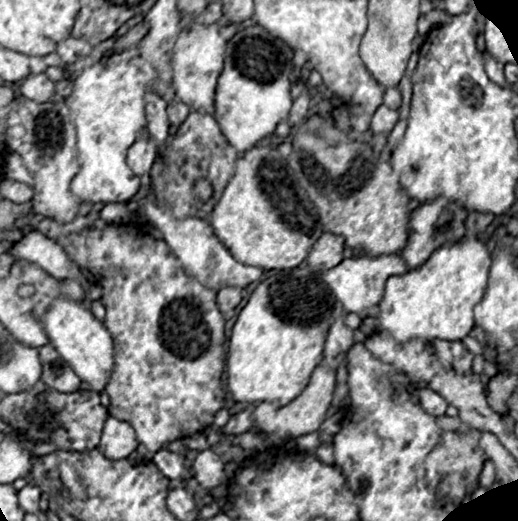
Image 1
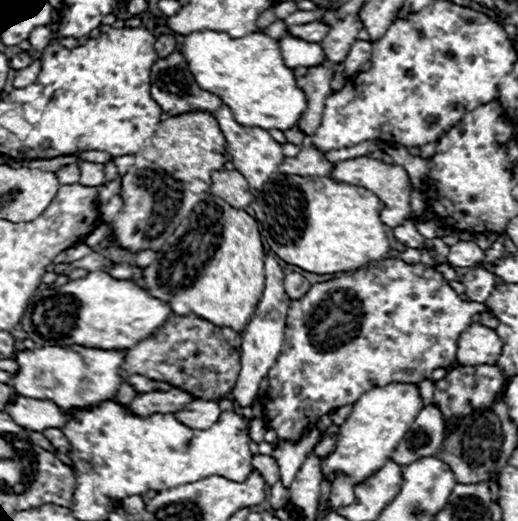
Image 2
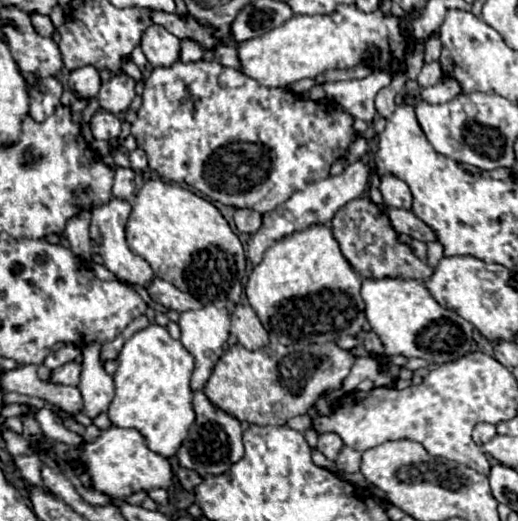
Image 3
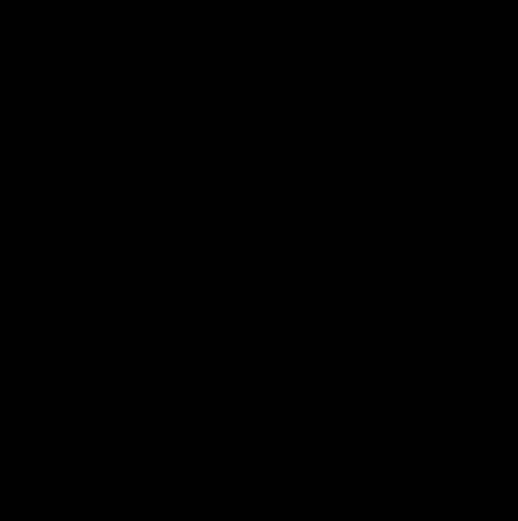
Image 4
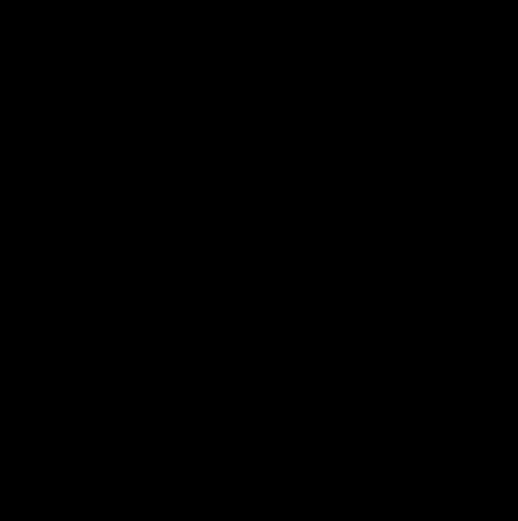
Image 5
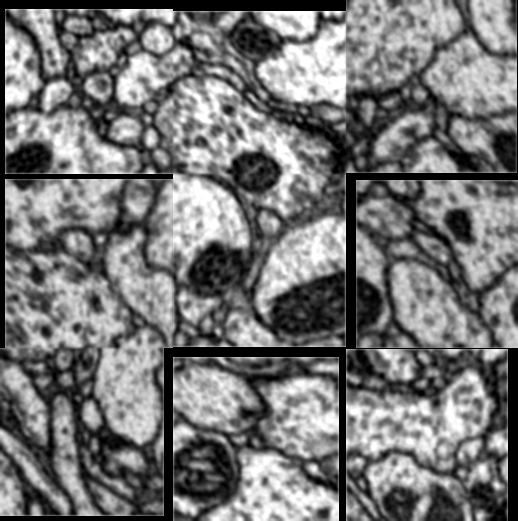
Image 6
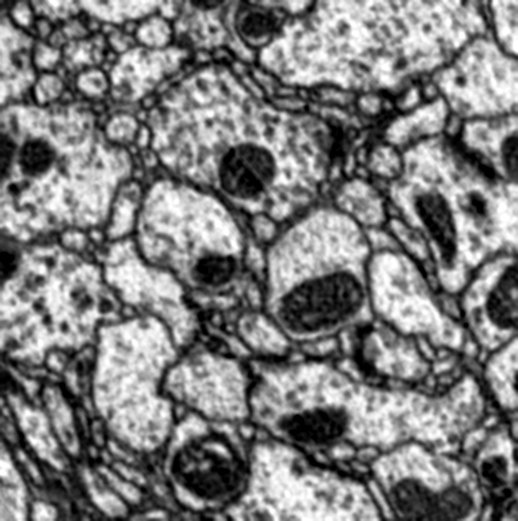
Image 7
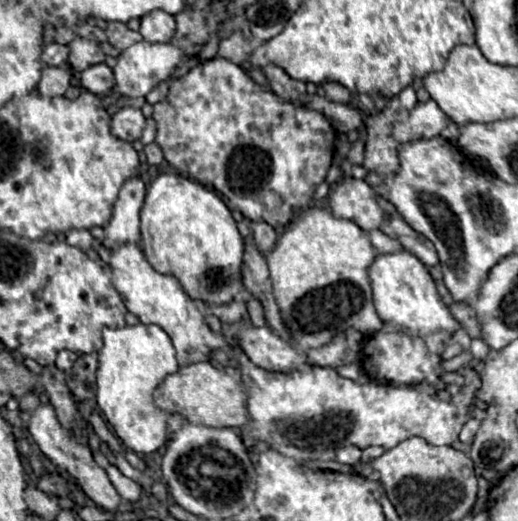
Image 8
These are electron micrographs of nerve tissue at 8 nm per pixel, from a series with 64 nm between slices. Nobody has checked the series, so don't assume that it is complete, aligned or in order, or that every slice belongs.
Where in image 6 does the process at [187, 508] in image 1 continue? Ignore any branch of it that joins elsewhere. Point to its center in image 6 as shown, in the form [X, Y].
[100, 86]

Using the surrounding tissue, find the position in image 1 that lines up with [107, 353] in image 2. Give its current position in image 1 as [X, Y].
[211, 94]

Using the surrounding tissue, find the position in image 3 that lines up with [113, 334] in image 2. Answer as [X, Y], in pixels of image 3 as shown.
[411, 297]

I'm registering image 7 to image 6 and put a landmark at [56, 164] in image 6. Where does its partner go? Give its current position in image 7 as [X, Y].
[62, 159]

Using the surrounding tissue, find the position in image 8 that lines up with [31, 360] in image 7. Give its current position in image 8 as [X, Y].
[41, 358]

